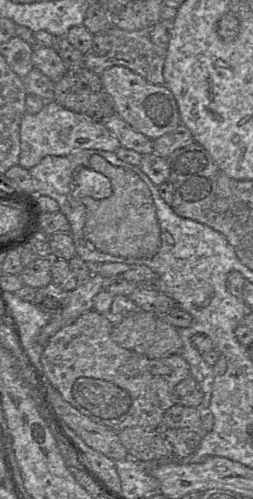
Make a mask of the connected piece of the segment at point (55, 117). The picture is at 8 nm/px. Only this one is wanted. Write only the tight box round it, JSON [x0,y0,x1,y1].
[18,100,119,170]

